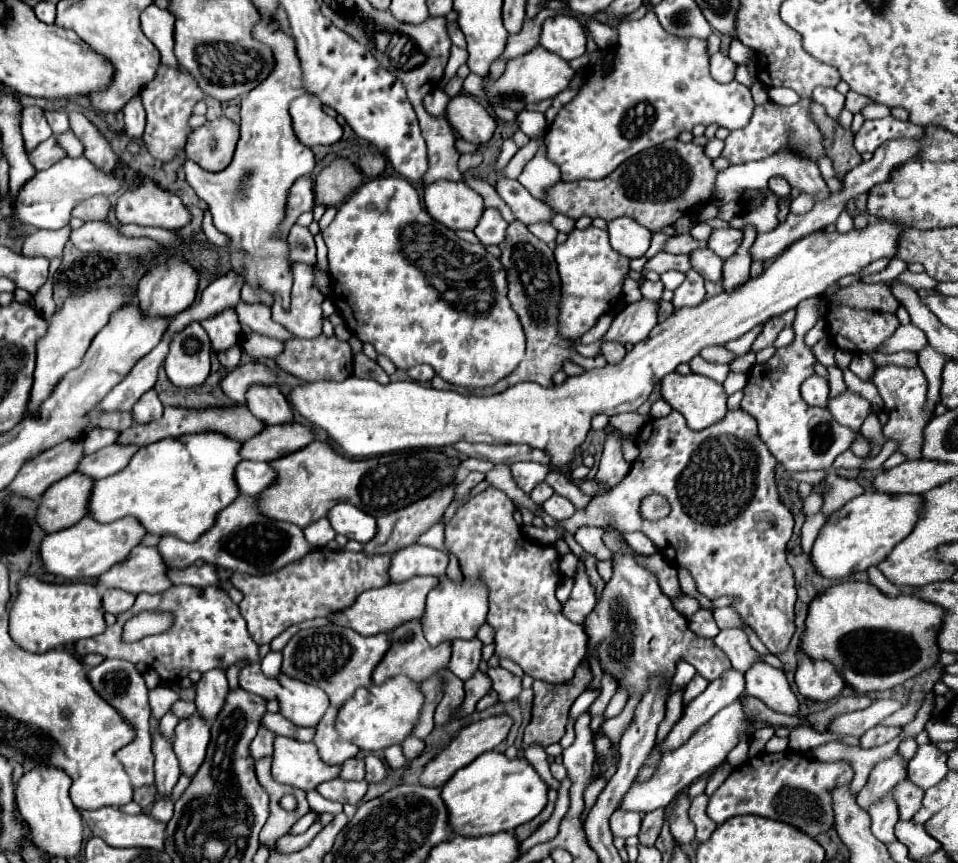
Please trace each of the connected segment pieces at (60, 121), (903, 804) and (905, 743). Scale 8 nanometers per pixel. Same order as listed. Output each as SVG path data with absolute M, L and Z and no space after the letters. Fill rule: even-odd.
M49 111L49 113L45 113L45 117L47 117L47 123L49 123L49 127L53 129L55 135L67 133L71 129L69 117L67 117L65 111Z
M903 781L897 785L897 805L901 821L911 821L913 815L919 811L923 799L923 789L919 789L911 781Z
M911 735L911 737L905 737L903 741L901 741L901 745L899 745L899 751L901 751L901 755L905 757L905 759L911 759L913 755L915 755L915 749L917 749L917 743L915 743L915 737Z

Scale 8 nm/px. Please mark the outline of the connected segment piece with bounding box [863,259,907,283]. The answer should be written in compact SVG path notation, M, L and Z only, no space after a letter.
M893 259L891 261L891 265L885 269L885 271L881 271L881 273L875 273L875 275L867 275L863 281L865 283L887 283L887 281L893 281L899 273L903 273L907 269L907 263L903 263L903 261L899 261L899 259Z

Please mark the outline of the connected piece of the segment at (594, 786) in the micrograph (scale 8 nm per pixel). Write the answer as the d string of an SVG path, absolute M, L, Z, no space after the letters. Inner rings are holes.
M595 779L589 787L587 787L587 791L585 791L585 807L587 807L587 811L589 811L589 807L593 807L593 803L595 803L595 799L597 799L597 793L605 787L605 779Z

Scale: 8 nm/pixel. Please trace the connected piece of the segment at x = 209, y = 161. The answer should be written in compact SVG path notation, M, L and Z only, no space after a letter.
M213 119L197 127L185 145L187 159L207 171L221 171L231 163L239 127L229 119Z

